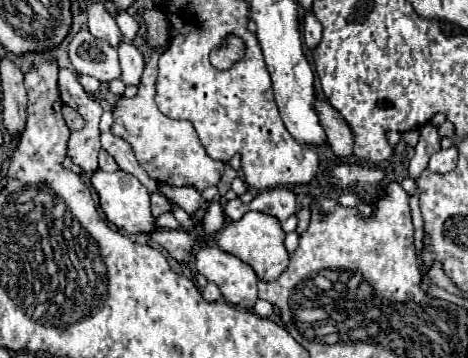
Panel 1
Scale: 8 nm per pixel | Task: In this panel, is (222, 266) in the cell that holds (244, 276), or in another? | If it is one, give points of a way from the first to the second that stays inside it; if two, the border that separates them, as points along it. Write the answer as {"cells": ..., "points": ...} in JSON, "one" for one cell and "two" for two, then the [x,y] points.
{"cells":"one","points":[[231,269]]}

